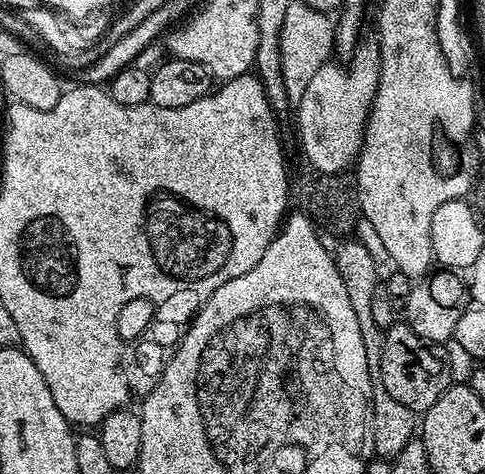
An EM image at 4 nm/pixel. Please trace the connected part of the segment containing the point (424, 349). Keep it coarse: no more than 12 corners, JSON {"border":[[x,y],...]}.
{"border":[[398,320],[381,339],[383,388],[424,412],[451,385],[434,347]]}

